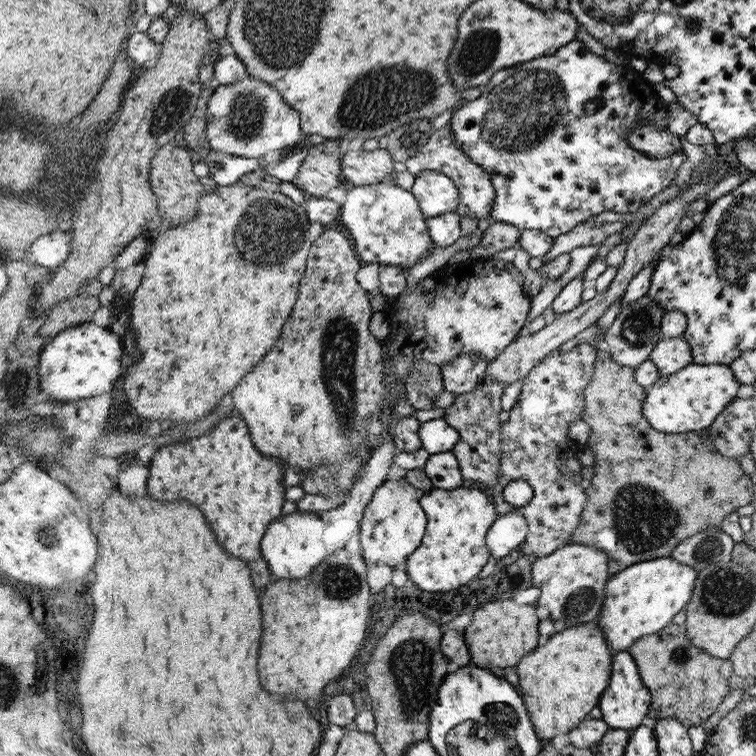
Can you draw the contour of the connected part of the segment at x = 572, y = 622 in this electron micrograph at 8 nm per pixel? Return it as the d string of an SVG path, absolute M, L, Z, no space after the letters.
M570 542L548 556L537 558L532 568L532 587L540 589L537 606L548 608L550 618L556 622L564 620L566 627L577 626L599 616L605 602L607 582L606 553L592 545Z

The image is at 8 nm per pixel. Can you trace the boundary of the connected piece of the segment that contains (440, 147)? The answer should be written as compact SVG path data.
M449 125L438 131L434 131L430 135L429 141L423 146L422 151L410 158L405 165L408 172L414 177L422 171L445 173L460 189L461 202L456 207L455 212L460 216L469 216L477 221L478 218L488 218L490 222L494 222L489 212L492 211L497 192L494 190L492 180L490 180L490 173L486 172L485 168L482 168L480 164L476 164L470 160L470 157L462 151L461 144L457 144L457 141L453 140L453 131Z

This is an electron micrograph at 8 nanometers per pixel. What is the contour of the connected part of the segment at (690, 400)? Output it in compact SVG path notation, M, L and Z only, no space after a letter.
M690 363L674 374L660 376L649 386L641 412L658 432L705 433L722 409L737 398L740 385L740 380L733 375L733 369L728 364Z

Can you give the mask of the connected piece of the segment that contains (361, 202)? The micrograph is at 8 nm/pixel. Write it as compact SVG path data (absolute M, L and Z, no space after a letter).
M383 181L366 186L345 185L346 200L341 205L341 219L357 245L358 256L363 262L412 268L428 250L428 222L420 212L420 202L412 192L400 185Z

